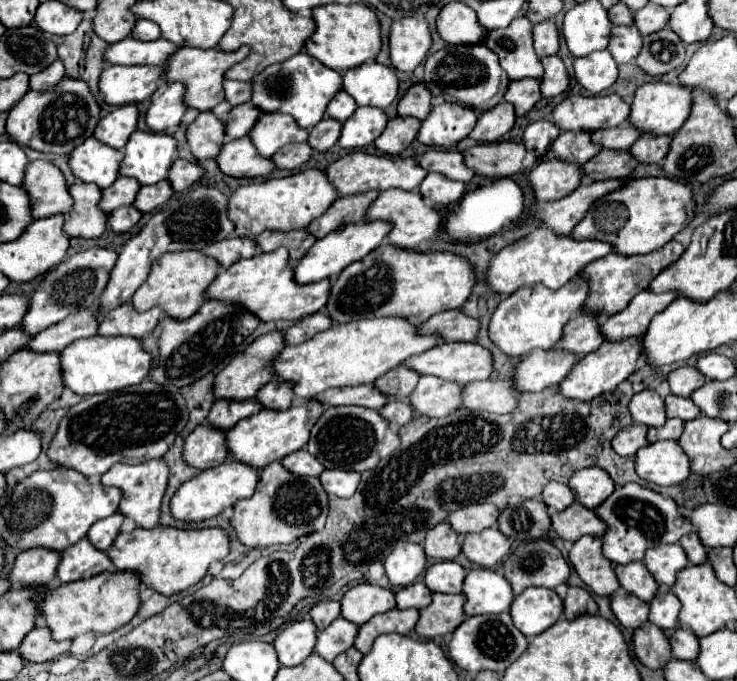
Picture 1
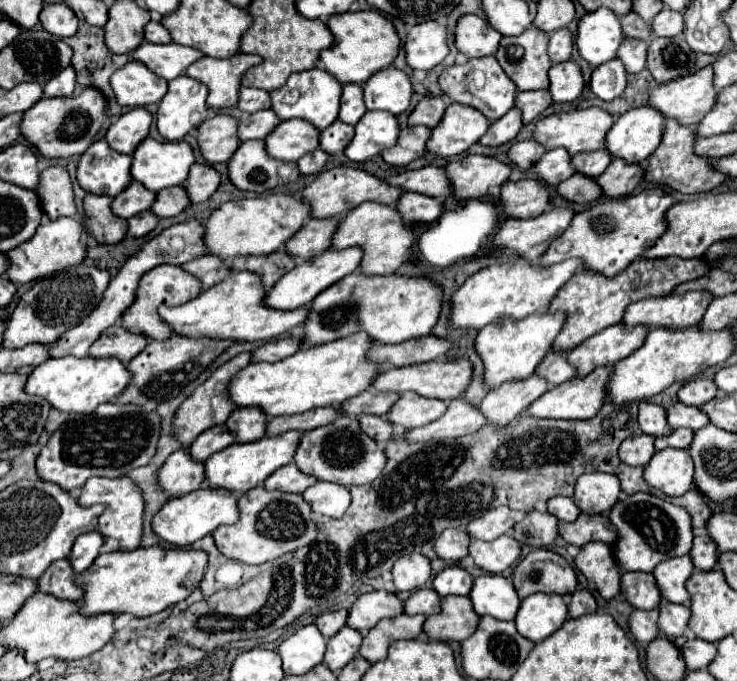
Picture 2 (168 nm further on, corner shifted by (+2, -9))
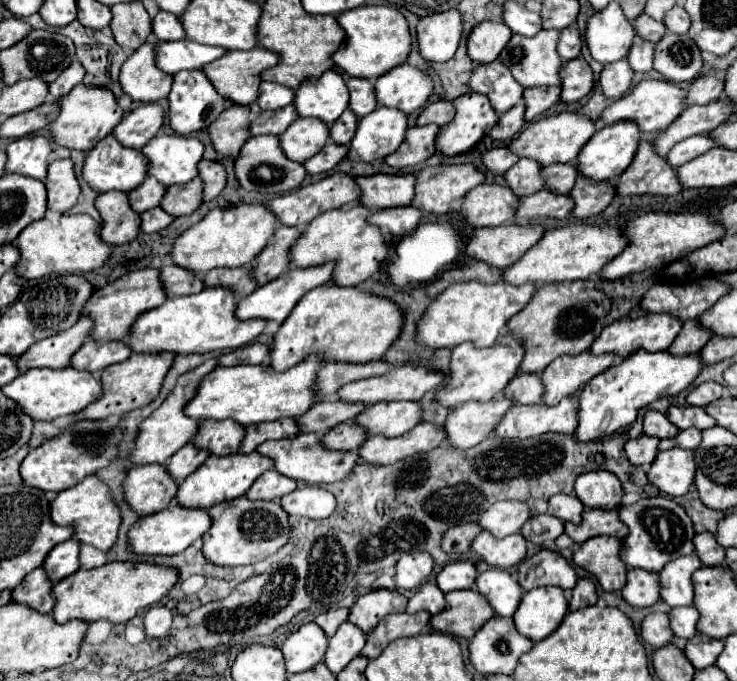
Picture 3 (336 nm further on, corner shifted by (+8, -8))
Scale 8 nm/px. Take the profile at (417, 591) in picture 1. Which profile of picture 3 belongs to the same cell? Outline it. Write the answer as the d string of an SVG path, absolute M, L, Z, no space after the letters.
M426 582L426 584L420 586L418 592L414 592L414 596L408 600L406 612L414 614L414 612L420 612L420 610L426 610L426 612L430 612L430 614L438 614L438 612L442 612L444 608L448 608L448 604L446 604L446 600L444 600L444 592L442 592L436 584Z

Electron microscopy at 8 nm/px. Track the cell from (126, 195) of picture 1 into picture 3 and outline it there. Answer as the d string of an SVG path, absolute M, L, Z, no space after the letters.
M150 176L134 190L128 192L128 202L130 202L130 208L134 212L146 212L150 208L156 208L164 196L166 188L158 182L158 180L152 180Z

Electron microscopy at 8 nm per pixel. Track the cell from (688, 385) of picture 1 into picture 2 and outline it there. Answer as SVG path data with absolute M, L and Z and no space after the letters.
M692 379L688 381L680 391L678 397L684 405L704 405L706 401L712 401L718 395L718 387L714 385L714 381L708 379Z

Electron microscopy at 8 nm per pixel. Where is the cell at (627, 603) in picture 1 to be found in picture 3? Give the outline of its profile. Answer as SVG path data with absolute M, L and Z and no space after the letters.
M662 612L648 614L648 616L642 620L640 636L642 636L644 642L648 642L648 644L654 646L654 648L666 646L666 644L672 640L672 636L674 636L672 630L668 628L668 616L662 614Z

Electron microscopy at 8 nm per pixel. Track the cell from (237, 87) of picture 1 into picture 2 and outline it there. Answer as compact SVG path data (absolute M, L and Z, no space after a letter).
M242 87L238 109L248 111L248 113L256 113L260 109L270 109L270 91L262 91L262 89L254 89L254 87L252 89Z

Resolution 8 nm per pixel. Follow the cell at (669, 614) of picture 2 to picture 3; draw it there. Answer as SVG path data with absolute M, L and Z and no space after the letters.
M682 606L682 608L672 608L668 612L670 618L670 628L674 636L680 638L690 638L696 634L696 622L698 622L698 612L694 606Z

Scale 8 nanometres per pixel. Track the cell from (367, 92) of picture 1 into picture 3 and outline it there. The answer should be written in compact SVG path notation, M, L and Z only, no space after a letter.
M410 64L394 66L374 82L376 102L380 106L398 108L406 114L426 106L432 94L432 80Z

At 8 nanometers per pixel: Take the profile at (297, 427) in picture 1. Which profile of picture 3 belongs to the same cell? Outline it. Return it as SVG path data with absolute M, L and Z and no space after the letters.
M256 450L250 454L228 454L228 456L208 456L208 460L196 468L196 472L192 472L192 476L188 476L188 480L184 480L178 486L178 502L182 506L194 506L194 508L212 508L224 500L234 500L238 496L244 496L248 492L248 488L254 484L254 480L264 474L264 470L272 468L272 458L258 454Z

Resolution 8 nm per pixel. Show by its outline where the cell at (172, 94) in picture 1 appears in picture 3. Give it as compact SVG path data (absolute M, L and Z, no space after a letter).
M182 70L174 74L172 90L168 94L168 120L176 134L190 134L208 128L212 120L224 110L224 98L218 96L214 86L206 80L202 70Z

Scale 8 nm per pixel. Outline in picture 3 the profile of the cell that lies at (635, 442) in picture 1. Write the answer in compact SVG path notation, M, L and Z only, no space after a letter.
M640 436L640 438L632 438L626 442L624 446L624 454L626 458L634 464L634 466L650 466L658 454L658 438L652 436Z

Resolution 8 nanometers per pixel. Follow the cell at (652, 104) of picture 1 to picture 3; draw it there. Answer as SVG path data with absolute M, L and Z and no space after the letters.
M620 120L616 124L604 126L588 140L588 144L578 154L580 174L584 174L596 182L602 182L602 180L614 182L632 164L638 144L640 144L640 128L636 128L636 124L632 124L632 120Z

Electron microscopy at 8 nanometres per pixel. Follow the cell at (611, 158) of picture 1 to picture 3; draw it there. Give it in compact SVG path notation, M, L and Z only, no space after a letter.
M544 188L520 200L520 206L516 210L516 222L526 222L526 218L568 218L572 214L572 208L574 200L568 194L554 194Z

